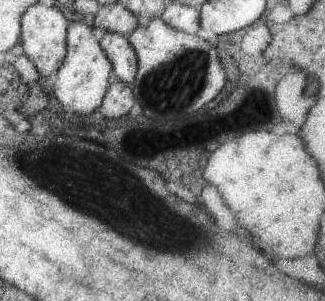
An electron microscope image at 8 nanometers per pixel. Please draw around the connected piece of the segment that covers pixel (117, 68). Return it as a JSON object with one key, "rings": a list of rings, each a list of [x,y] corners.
{"rings":[[[105,31],[98,42],[111,64],[112,79],[129,84],[137,70],[137,58],[128,35]]]}

